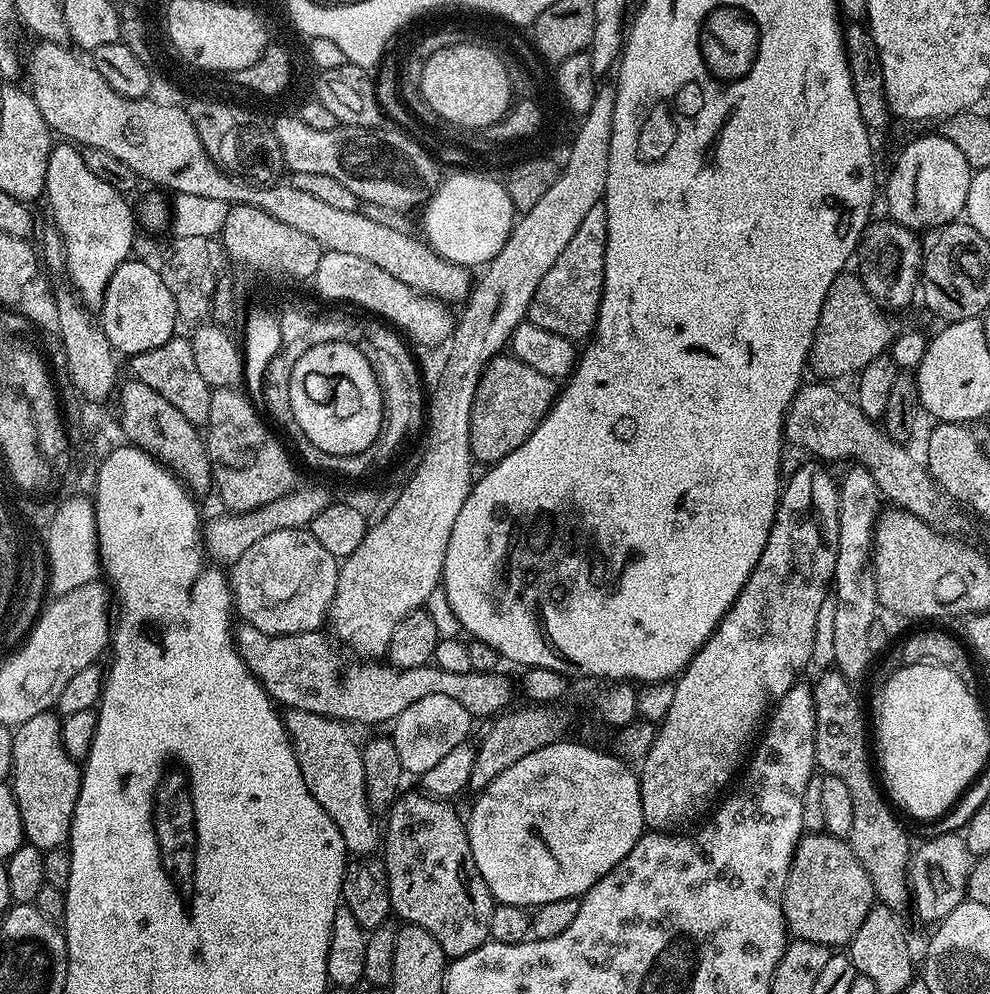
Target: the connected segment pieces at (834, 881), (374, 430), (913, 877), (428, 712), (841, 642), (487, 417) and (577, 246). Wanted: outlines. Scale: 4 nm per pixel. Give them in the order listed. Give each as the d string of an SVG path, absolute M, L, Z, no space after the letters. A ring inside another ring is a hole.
M824 832L801 836L800 845L792 856L792 869L788 871L784 887L784 917L788 923L789 933L795 939L818 942L825 946L847 945L854 938L858 926L862 926L866 914L876 903L876 891L872 879L866 874L862 862L858 862L847 839L830 836Z
M323 341L294 362L289 380L293 416L306 438L327 454L354 455L366 451L379 436L384 399L374 370L355 344Z
M963 835L936 836L917 847L908 866L910 904L924 920L939 922L946 919L968 895L968 875L972 869L973 852L966 846Z
M432 694L421 698L402 710L391 725L390 738L398 750L398 758L402 762L405 773L421 774L433 769L442 758L454 750L459 744L465 743L472 732L474 717L467 712L461 703L443 694Z
M851 465L840 480L839 546L836 549L835 574L833 576L832 597L835 600L834 612L834 664L837 671L851 684L858 684L866 674L872 653L868 648L868 630L876 621L878 609L877 582L872 566L873 534L876 519L882 505L882 490L868 468Z
M511 354L493 357L484 367L470 410L470 450L477 465L497 464L506 454L518 450L542 422L556 401L558 384Z
M603 203L590 206L590 214L582 218L582 226L566 242L566 250L558 254L558 262L546 270L538 290L528 307L527 319L534 326L562 335L573 342L584 342L596 329L600 296L604 292L604 255L608 241L608 211Z

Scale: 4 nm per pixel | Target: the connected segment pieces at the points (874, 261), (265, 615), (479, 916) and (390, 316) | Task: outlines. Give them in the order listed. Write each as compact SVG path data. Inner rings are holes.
M884 218L877 222L869 223L860 238L859 255L864 255L864 261L858 269L859 275L870 279L870 288L877 304L885 309L904 308L912 300L912 295L917 295L918 281L921 279L922 246L913 229L897 224L891 219Z
M307 527L286 529L281 532L274 532L266 535L258 542L254 542L252 546L242 556L231 565L230 568L230 587L232 589L232 598L234 601L235 611L238 613L241 621L252 624L258 630L265 632L267 635L296 635L299 632L314 632L323 625L328 618L328 611L332 605L332 599L336 593L338 586L338 574L340 573L340 564L337 557L330 554L330 550L326 550L326 546L322 546L322 542L318 542L318 538L312 536L311 531Z
M423 791L408 792L397 795L394 803L387 809L388 815L388 830L387 828L382 834L382 863L386 874L388 875L388 885L390 886L390 902L392 903L393 913L406 924L417 924L422 926L422 930L426 930L438 942L438 946L442 946L445 957L455 958L457 956L465 956L474 950L478 950L478 946L489 943L490 937L490 920L492 918L492 910L494 901L492 892L486 886L486 882L482 878L482 874L478 870L478 866L474 862L474 854L470 850L470 838L468 837L468 829L465 821L460 818L459 814L451 808L452 805L447 799L436 799L434 796L425 794Z
M324 252L310 280L312 284L316 283L316 292L322 299L349 300L360 308L369 308L372 314L403 330L409 337L412 335L420 344L443 345L451 337L454 316L444 309L447 307L427 295L407 288L398 282L398 278L386 274L386 270L378 270L374 262L366 262L366 258L358 258L354 254Z

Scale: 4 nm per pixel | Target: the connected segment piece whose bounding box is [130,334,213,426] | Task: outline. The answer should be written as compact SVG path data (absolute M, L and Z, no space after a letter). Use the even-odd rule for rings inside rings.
M176 334L171 340L162 340L158 346L154 346L145 352L131 357L132 372L131 379L138 382L146 382L154 394L162 394L178 414L182 414L184 420L197 426L207 425L210 418L210 398L213 389L202 382L202 374L198 374L198 365L194 362L194 350L191 339L180 337Z

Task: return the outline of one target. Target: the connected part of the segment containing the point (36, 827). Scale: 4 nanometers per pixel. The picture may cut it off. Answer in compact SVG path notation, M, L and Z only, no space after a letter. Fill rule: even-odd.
M47 711L42 714L34 714L34 718L15 725L10 751L12 751L10 753L12 761L10 783L14 798L18 802L18 814L22 814L25 841L41 850L65 847L72 835L72 819L80 793L82 768L64 748L61 717Z

